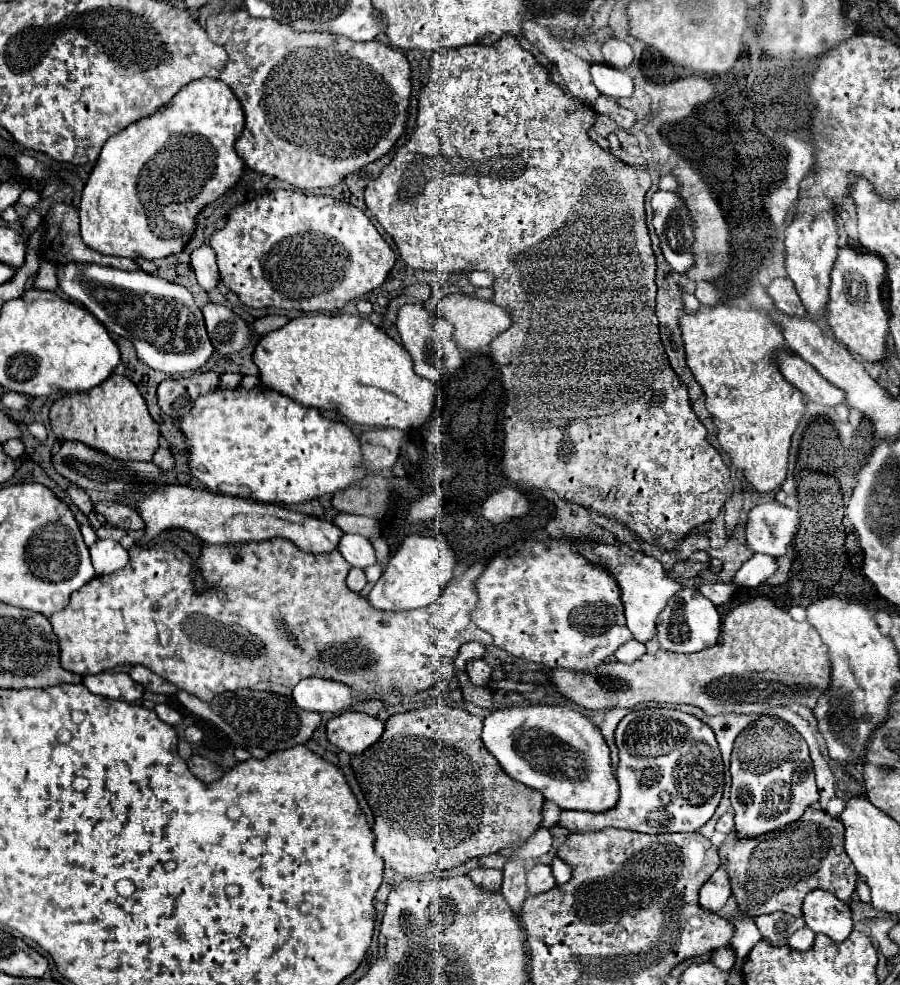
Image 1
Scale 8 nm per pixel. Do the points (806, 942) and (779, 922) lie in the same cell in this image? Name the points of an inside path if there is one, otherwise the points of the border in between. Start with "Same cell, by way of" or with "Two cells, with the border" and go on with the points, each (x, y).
Two cells, with the border (787, 945), (787, 940), (789, 939), (789, 936), (792, 936), (795, 932), (797, 932), (797, 930), (804, 928), (806, 925)

